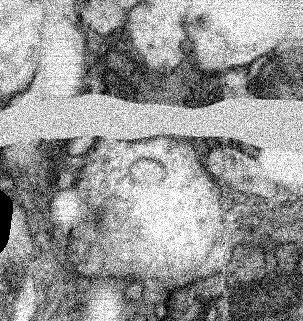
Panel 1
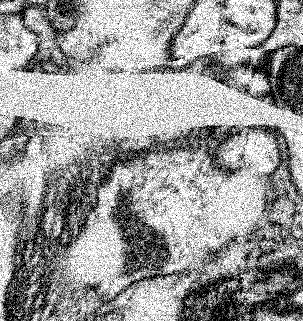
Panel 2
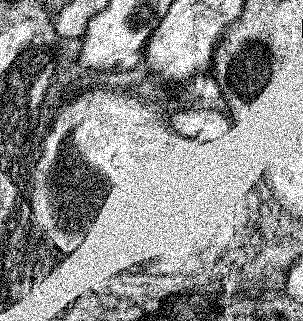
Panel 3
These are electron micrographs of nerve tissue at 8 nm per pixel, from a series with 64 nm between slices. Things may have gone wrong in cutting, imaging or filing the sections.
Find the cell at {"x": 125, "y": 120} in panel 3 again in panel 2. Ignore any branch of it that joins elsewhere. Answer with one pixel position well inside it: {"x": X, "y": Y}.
{"x": 165, "y": 204}

